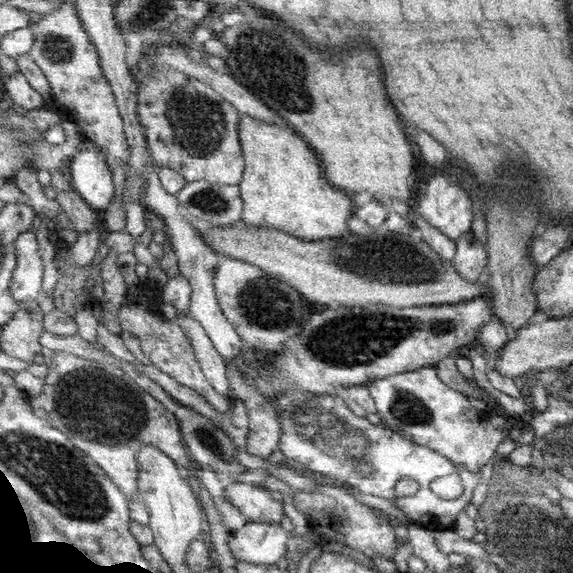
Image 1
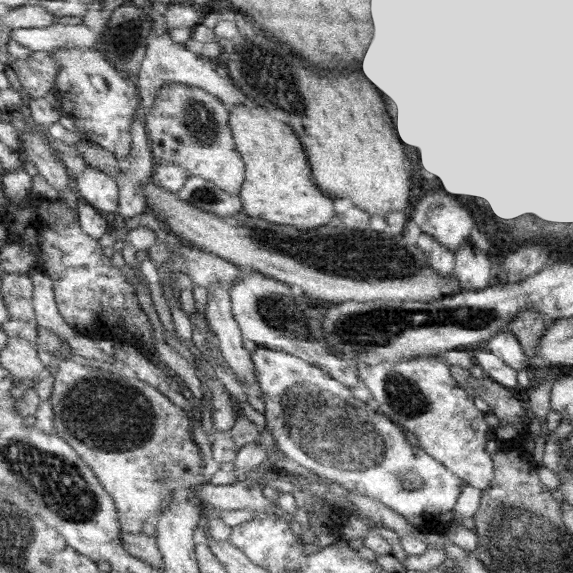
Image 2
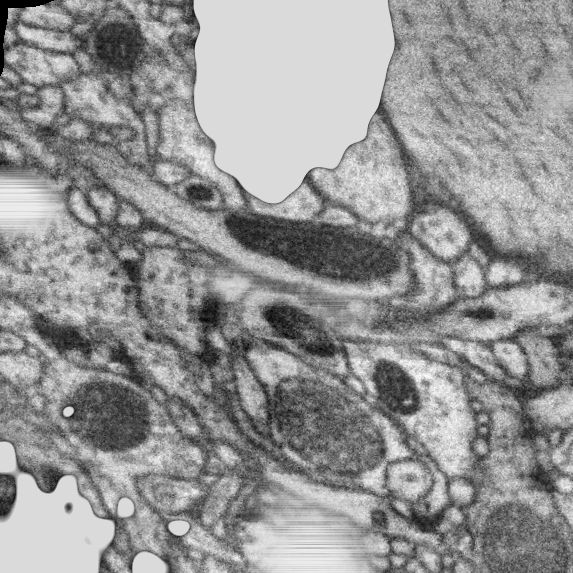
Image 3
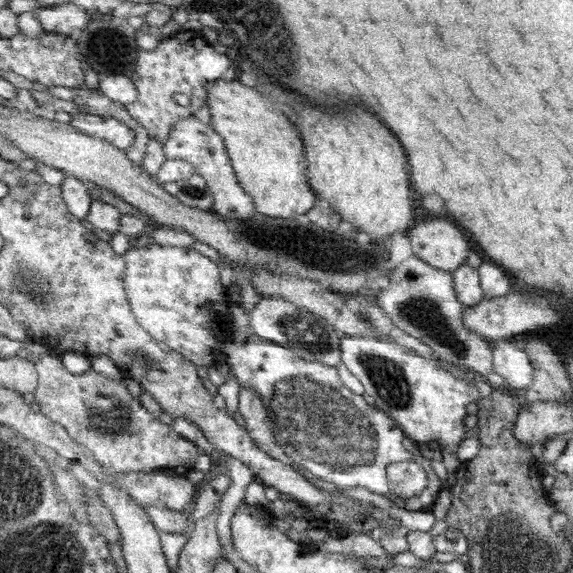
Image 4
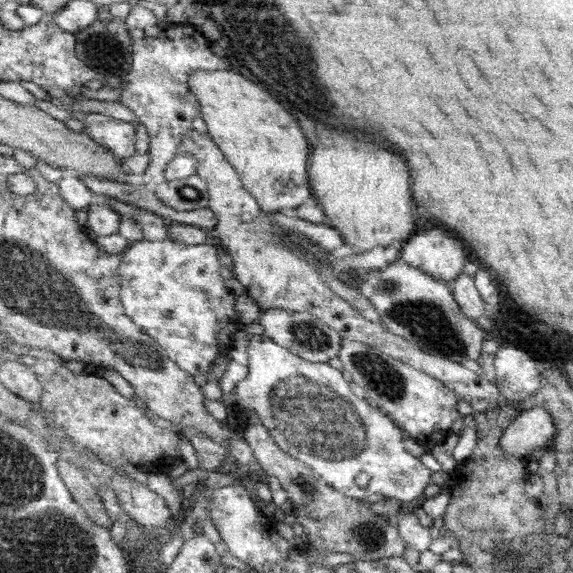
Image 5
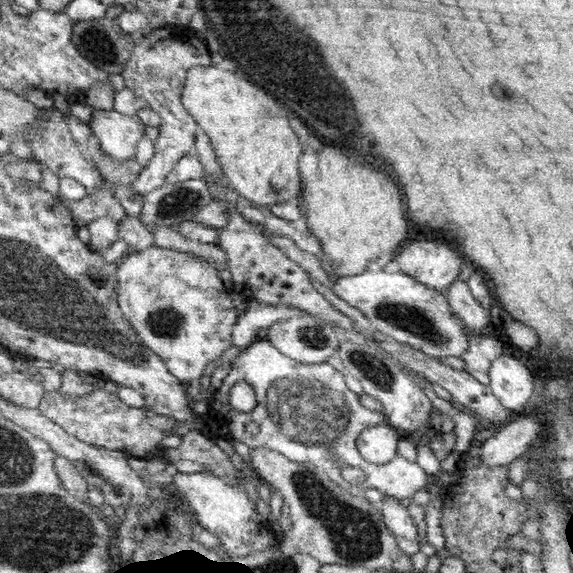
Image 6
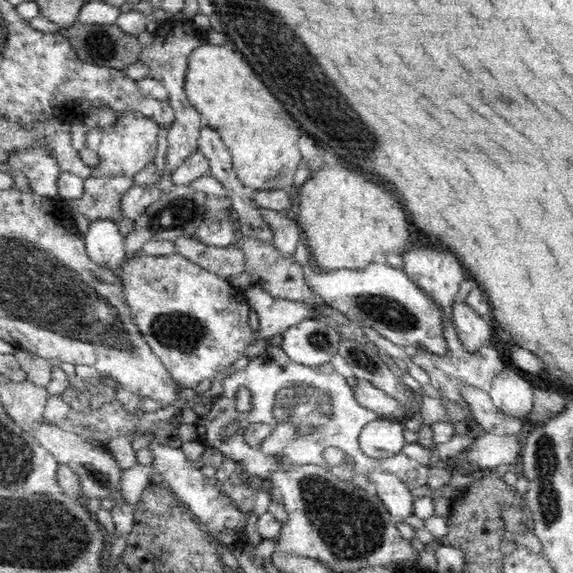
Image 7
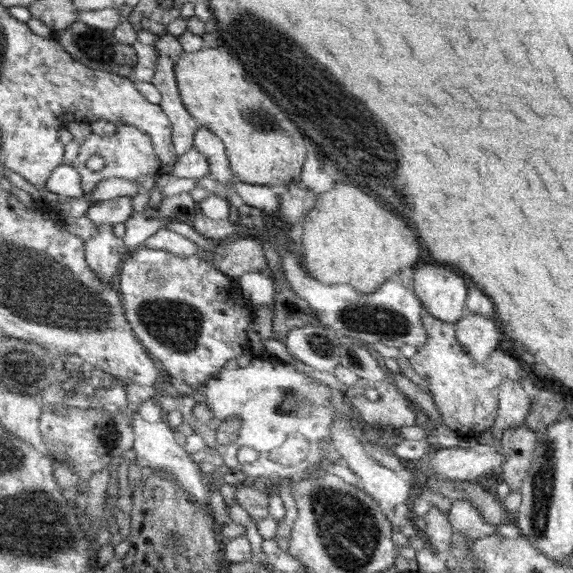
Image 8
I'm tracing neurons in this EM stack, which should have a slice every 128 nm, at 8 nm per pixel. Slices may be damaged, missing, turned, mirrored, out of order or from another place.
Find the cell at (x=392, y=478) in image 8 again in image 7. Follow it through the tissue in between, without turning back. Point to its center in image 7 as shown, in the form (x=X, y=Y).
(x=392, y=489)

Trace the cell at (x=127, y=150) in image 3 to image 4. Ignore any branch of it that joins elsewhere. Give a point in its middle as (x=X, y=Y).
(x=96, y=103)

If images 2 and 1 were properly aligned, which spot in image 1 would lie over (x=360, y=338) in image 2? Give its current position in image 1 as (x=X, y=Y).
(x=358, y=345)

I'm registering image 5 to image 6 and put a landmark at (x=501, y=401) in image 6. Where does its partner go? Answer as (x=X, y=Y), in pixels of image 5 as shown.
(x=506, y=399)

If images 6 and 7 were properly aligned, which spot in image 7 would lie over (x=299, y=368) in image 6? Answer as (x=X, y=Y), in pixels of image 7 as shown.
(x=304, y=370)

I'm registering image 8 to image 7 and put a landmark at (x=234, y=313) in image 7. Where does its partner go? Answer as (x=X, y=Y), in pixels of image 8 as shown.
(x=233, y=305)

